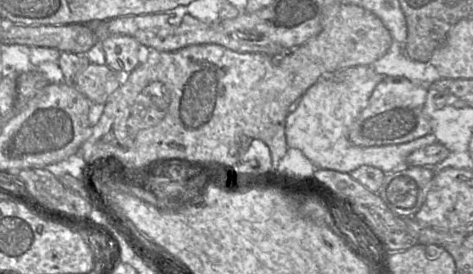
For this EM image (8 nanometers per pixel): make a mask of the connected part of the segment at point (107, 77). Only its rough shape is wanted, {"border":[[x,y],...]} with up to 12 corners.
{"border":[[89,63],[73,85],[92,103],[104,104],[122,83],[105,65]]}

